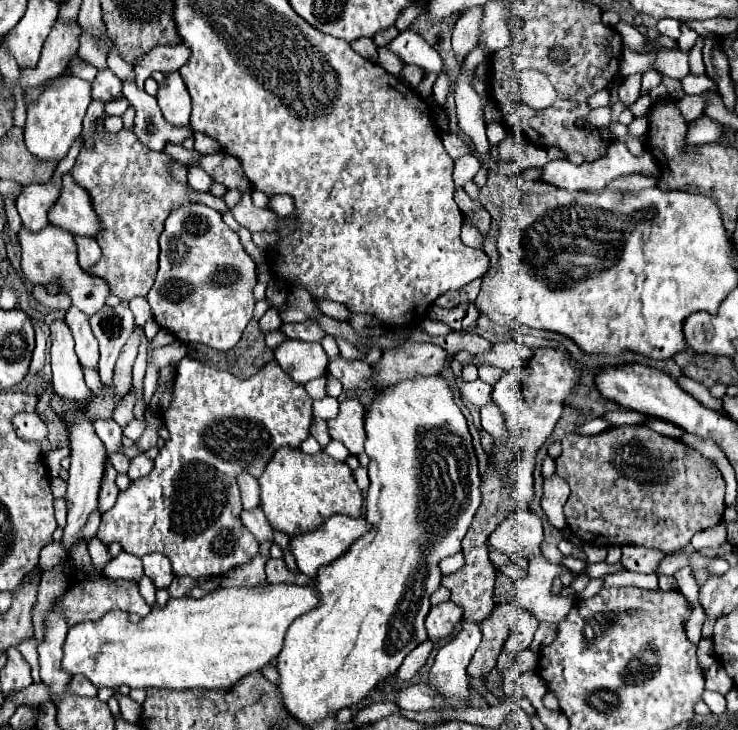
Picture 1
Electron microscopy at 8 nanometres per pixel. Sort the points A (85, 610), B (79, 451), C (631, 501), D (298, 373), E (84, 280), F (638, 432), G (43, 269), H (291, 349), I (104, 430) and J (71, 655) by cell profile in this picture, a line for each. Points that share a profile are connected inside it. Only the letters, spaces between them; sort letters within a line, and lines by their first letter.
A
B
C F
D H
E G
I
J

